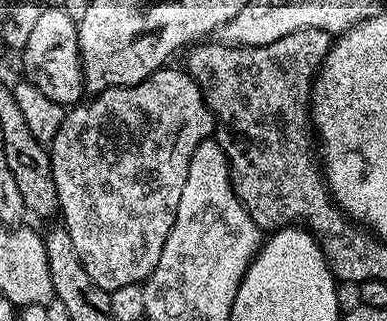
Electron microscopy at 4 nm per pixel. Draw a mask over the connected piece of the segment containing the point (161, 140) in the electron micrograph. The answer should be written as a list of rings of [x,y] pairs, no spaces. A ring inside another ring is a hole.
[[[162,68],[156,70],[147,80],[143,80],[134,86],[113,86],[102,94],[94,94],[88,100],[72,107],[66,113],[59,132],[53,137],[48,147],[49,163],[55,180],[55,188],[59,196],[59,214],[63,219],[65,231],[71,236],[71,244],[75,244],[75,252],[79,252],[79,260],[87,272],[87,276],[100,290],[112,291],[115,288],[123,288],[123,284],[141,284],[151,276],[155,264],[159,264],[159,256],[163,252],[163,244],[167,244],[167,236],[175,224],[175,212],[179,212],[179,200],[183,197],[183,183],[187,180],[187,168],[191,164],[191,156],[195,148],[204,138],[214,133],[215,123],[213,113],[209,111],[209,105],[201,94],[201,89],[195,84],[195,80],[184,69],[169,70]]]

